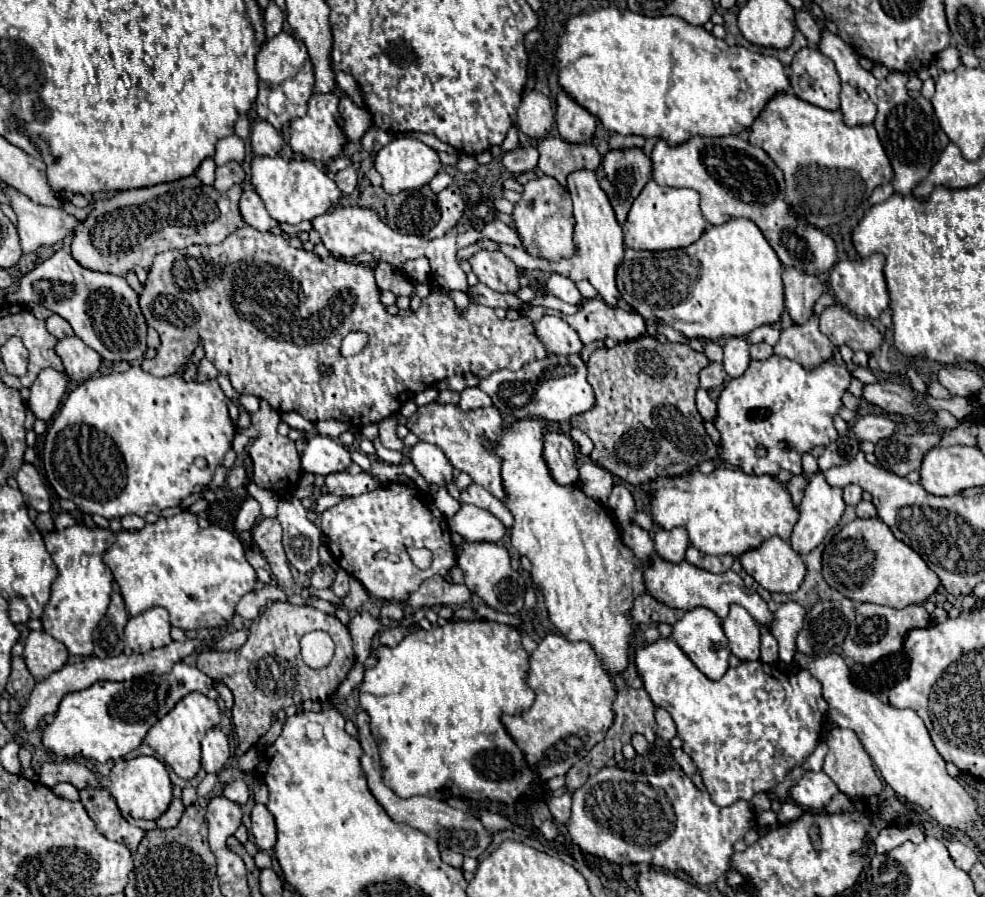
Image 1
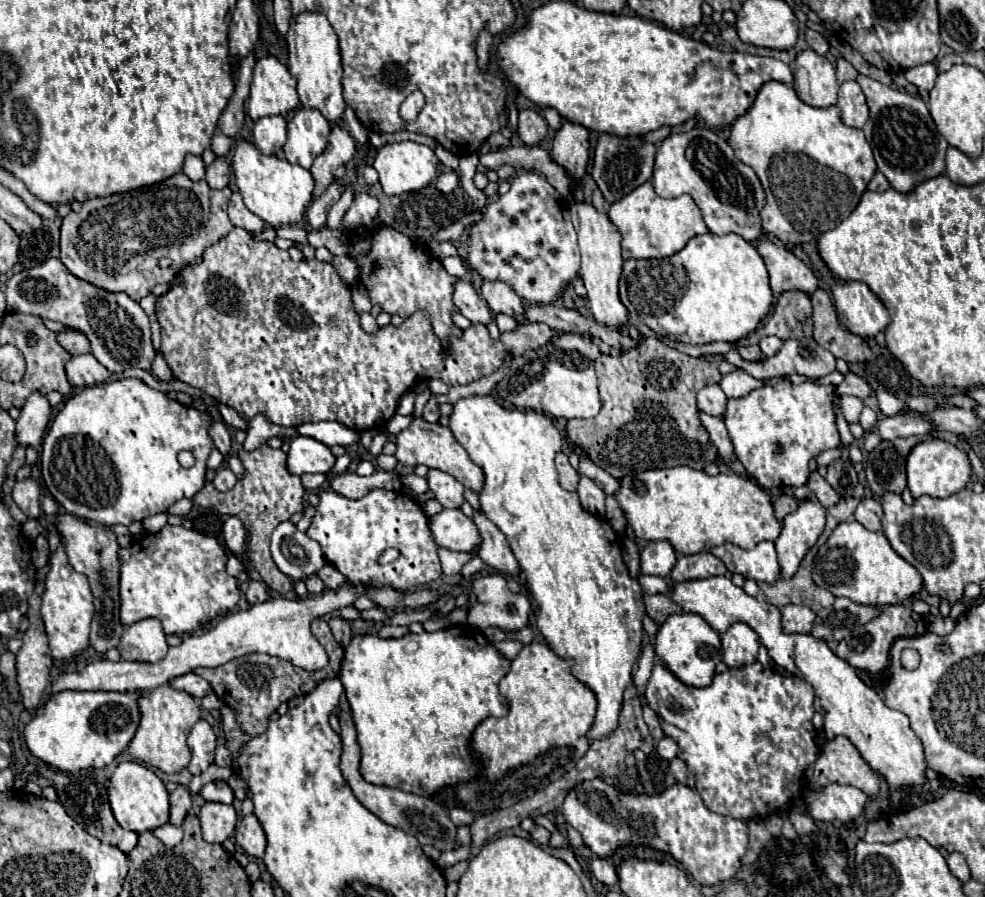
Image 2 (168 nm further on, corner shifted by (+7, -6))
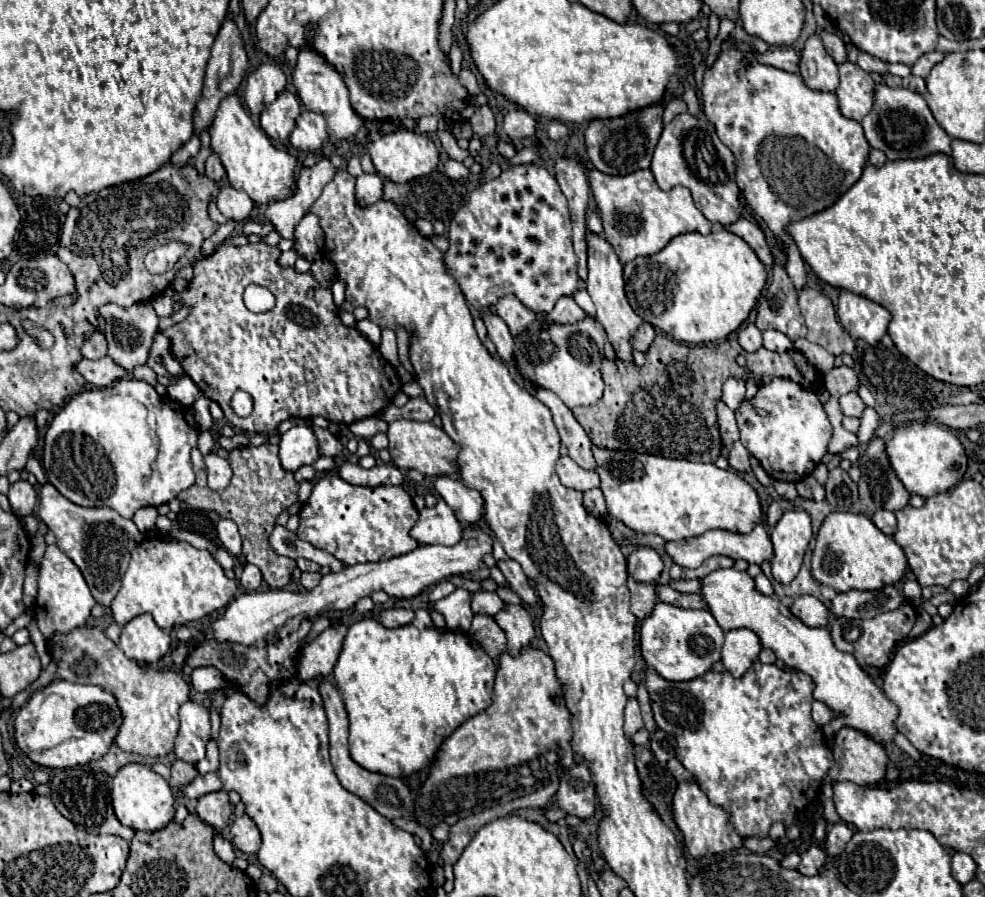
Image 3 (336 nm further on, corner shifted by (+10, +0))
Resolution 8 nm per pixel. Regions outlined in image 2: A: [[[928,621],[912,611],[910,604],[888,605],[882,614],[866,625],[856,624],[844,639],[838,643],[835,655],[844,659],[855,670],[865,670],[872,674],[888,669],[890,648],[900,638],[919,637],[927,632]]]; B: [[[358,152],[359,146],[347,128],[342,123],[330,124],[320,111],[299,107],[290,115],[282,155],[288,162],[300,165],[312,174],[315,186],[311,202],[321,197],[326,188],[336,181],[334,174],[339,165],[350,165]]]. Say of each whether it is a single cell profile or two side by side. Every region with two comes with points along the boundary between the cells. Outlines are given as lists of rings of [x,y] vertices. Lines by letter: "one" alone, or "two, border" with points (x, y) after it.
A: one
B: two, border (332, 124), (327, 145), (313, 161), (309, 170)

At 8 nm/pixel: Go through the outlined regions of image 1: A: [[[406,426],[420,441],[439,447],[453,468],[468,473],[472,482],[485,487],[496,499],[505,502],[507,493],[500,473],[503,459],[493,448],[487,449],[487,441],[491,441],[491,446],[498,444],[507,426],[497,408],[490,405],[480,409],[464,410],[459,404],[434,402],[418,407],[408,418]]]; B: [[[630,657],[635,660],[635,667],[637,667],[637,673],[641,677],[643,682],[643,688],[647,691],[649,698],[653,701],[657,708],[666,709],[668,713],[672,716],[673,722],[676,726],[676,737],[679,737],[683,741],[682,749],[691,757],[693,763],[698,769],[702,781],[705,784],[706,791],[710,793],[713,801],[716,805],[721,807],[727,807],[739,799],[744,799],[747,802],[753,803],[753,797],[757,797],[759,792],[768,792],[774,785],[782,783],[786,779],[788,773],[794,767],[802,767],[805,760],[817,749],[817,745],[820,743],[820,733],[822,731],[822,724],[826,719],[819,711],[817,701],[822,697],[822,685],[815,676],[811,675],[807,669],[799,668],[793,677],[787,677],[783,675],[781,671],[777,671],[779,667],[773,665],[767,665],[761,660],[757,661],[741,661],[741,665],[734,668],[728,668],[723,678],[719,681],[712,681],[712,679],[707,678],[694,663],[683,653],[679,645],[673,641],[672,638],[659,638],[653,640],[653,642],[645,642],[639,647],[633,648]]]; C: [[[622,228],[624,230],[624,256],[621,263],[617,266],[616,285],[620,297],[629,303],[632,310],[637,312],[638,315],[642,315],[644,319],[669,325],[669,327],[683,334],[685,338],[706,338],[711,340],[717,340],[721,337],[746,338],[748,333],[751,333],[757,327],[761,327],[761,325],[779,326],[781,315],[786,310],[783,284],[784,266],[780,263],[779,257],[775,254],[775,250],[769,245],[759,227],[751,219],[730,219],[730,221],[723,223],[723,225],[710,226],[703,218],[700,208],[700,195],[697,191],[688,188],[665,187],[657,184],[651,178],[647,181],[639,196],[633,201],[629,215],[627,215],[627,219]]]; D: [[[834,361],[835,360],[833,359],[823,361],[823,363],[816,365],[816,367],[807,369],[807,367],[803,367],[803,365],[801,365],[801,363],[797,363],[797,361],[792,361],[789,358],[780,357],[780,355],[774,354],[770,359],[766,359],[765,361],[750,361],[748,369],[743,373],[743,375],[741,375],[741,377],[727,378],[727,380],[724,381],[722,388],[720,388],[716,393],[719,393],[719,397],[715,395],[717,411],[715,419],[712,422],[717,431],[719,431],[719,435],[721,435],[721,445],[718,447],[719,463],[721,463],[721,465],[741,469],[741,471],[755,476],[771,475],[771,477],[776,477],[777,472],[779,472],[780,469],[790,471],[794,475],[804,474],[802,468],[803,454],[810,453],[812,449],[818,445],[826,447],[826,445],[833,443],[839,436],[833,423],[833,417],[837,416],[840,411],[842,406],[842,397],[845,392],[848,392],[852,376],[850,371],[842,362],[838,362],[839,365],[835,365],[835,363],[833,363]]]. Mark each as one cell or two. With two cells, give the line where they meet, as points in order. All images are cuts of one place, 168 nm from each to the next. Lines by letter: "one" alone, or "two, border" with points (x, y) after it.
A: one
B: one
C: two, border (709, 225), (699, 238), (687, 246), (662, 250), (635, 249), (630, 246), (624, 246)
D: one

